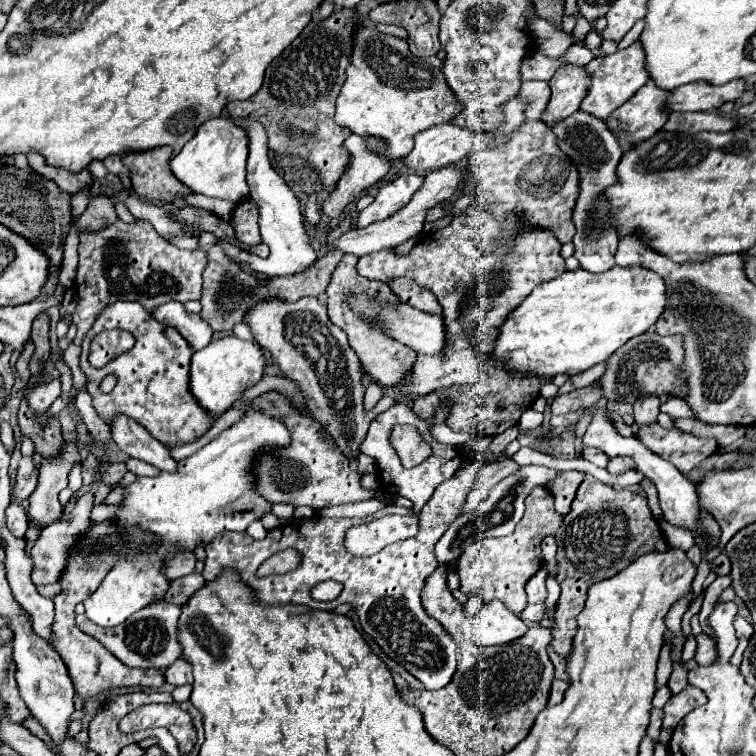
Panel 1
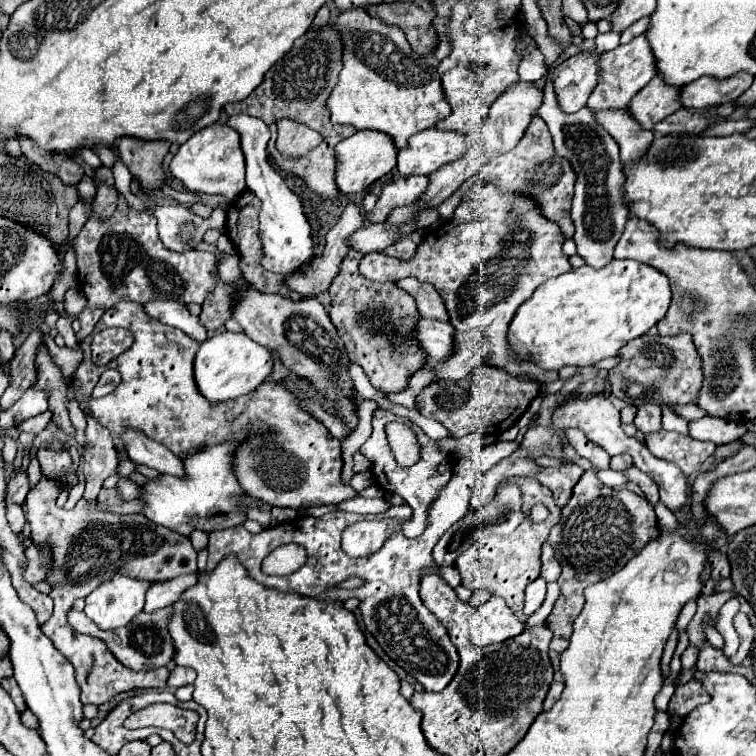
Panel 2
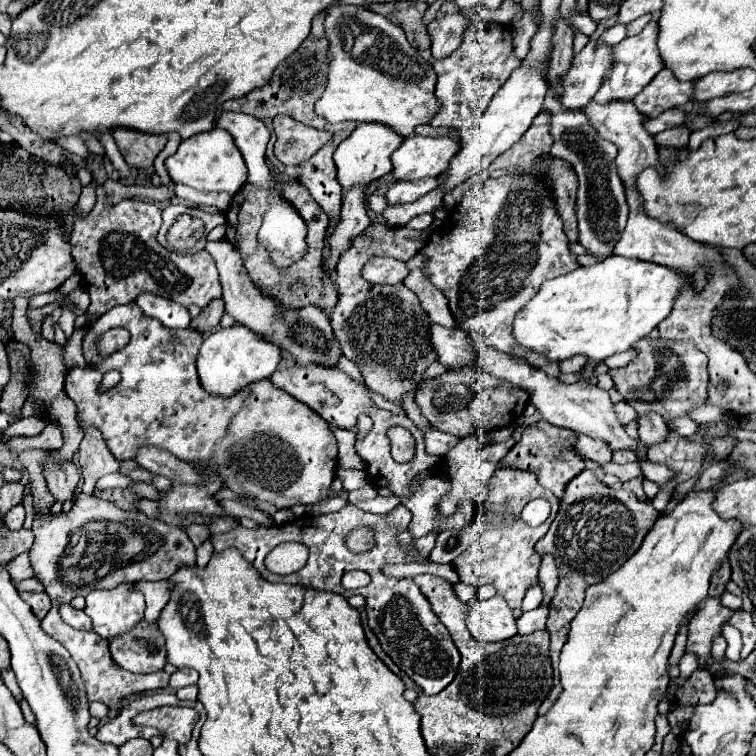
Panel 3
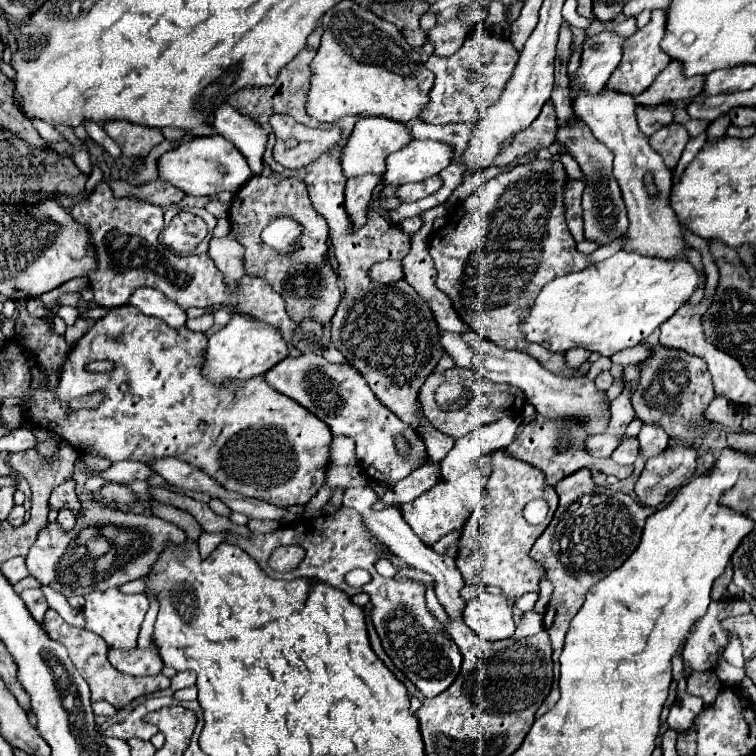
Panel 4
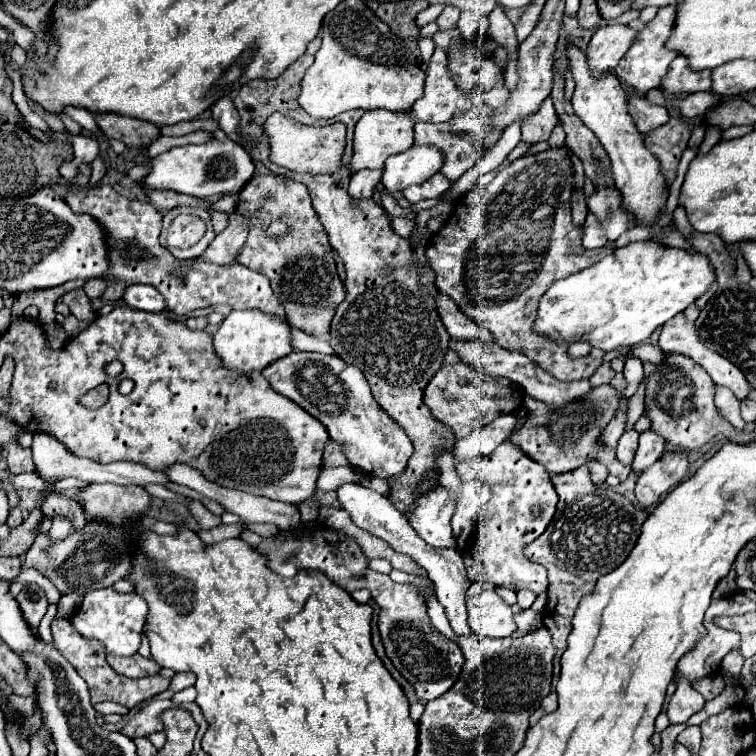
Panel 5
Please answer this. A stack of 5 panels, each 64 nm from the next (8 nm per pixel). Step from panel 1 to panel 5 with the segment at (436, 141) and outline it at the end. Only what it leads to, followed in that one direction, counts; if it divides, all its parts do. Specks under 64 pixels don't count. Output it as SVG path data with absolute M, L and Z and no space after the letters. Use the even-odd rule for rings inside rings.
M412 146L402 154L394 154L386 160L382 186L390 194L404 192L412 184L422 184L434 176L442 166L442 154L438 148Z

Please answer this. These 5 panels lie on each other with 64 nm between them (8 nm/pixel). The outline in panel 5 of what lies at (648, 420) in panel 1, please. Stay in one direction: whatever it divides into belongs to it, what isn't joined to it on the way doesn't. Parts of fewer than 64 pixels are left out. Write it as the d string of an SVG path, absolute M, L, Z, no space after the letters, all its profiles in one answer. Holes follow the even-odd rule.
M648 430L648 432L642 432L640 434L640 446L638 446L638 450L636 450L636 456L634 456L634 460L632 460L632 472L636 474L636 476L640 476L646 468L650 468L652 464L654 464L654 460L658 460L660 456L662 456L662 452L664 452L664 440L662 440L662 436L658 436L658 434L654 434L652 430Z

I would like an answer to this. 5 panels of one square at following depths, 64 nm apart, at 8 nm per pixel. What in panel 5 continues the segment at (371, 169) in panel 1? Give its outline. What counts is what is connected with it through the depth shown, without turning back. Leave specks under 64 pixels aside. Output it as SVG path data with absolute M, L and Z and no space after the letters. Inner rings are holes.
M384 108L368 110L356 124L352 172L364 168L384 168L388 156L410 150L414 144L414 120L410 112L390 112Z

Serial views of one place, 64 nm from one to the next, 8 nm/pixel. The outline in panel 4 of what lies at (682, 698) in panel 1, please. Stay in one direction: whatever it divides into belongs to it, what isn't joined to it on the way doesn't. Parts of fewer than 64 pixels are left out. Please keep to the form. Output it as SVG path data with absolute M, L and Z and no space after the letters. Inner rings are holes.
M694 672L688 676L688 692L696 694L704 700L704 704L712 704L716 700L716 696L722 690L722 682L716 676L716 672Z

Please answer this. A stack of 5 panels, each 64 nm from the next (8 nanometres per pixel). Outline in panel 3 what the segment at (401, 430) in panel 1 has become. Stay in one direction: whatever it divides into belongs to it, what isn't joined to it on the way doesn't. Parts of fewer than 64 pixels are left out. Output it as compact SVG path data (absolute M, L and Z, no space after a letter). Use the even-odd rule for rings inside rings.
M394 426L388 432L390 442L392 442L392 458L396 462L408 462L414 456L414 438L410 436L408 430Z

